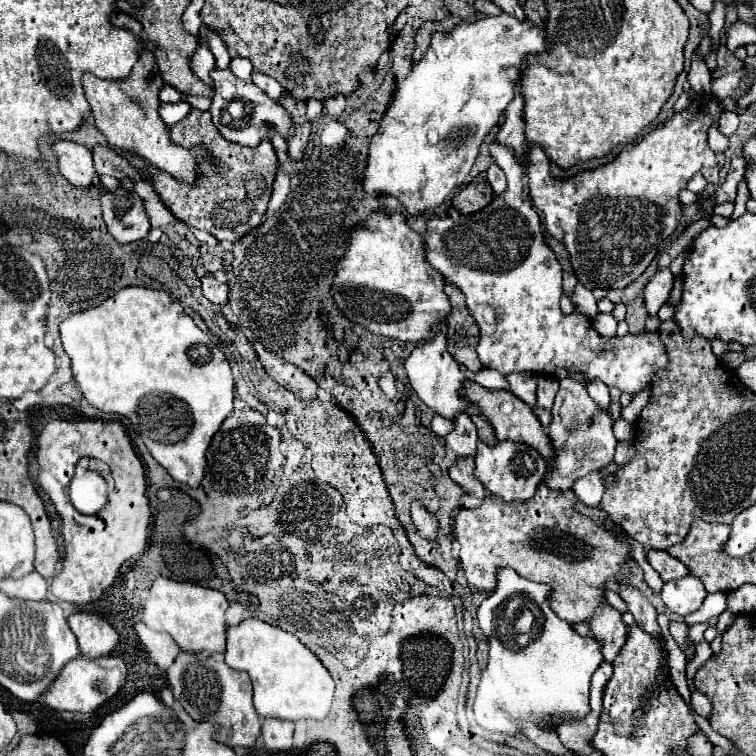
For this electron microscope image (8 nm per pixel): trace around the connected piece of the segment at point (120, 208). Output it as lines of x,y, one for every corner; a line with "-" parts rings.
119,187
115,193
105,193
101,197
101,207
105,225
119,243
135,243
147,237
151,229
149,217
135,191

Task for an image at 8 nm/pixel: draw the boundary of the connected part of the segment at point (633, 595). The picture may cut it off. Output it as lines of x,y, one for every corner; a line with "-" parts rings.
621,583
621,597
627,603
629,611
633,613
637,625
643,631
647,631
647,635
655,635
655,639
659,639
661,627
657,623
657,611
655,611
655,607
635,587
631,587
627,583

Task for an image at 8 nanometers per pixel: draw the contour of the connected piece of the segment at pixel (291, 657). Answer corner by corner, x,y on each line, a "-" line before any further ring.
245,619
239,625
227,627
225,663
231,669
249,673
253,683
253,703
261,717
277,717
285,721
325,719
331,709
335,681
295,635
273,627
259,619

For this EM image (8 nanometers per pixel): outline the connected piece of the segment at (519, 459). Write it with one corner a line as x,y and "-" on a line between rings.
479,441
477,455
475,455
475,477
483,483
483,487
489,493
493,493
495,497
507,503
531,499
545,471
547,471
547,461
529,445
515,443
515,441
501,441
495,447
489,447
483,441

